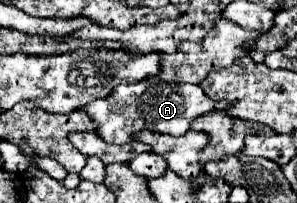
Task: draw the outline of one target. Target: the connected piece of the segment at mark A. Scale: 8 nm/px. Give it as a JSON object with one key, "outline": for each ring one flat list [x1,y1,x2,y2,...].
{"outline":[[142,80,134,84,118,84,112,90,112,94,108,94,106,98,92,100,80,110,84,110,98,124,96,134,104,142,126,144,132,140,132,134,140,130,180,136,190,130,190,124,196,116,224,108,226,102,210,100,196,84,180,84,180,82,162,84,162,80]]}

